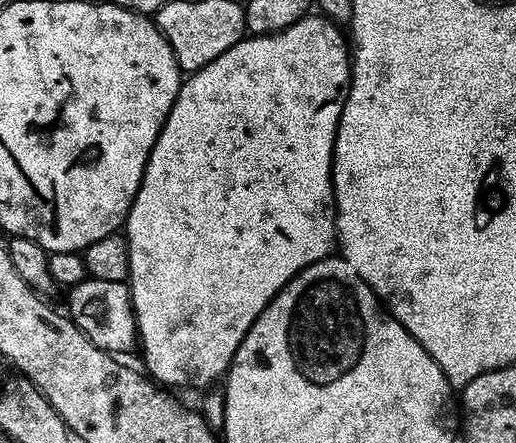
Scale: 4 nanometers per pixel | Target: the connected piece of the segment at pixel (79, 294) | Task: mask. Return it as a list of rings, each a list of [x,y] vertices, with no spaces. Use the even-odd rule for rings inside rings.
[[[85,278],[77,286],[70,288],[66,296],[66,315],[84,332],[89,342],[93,342],[93,346],[112,354],[127,352],[131,347],[136,347],[135,307],[131,304],[131,289],[126,283]]]

